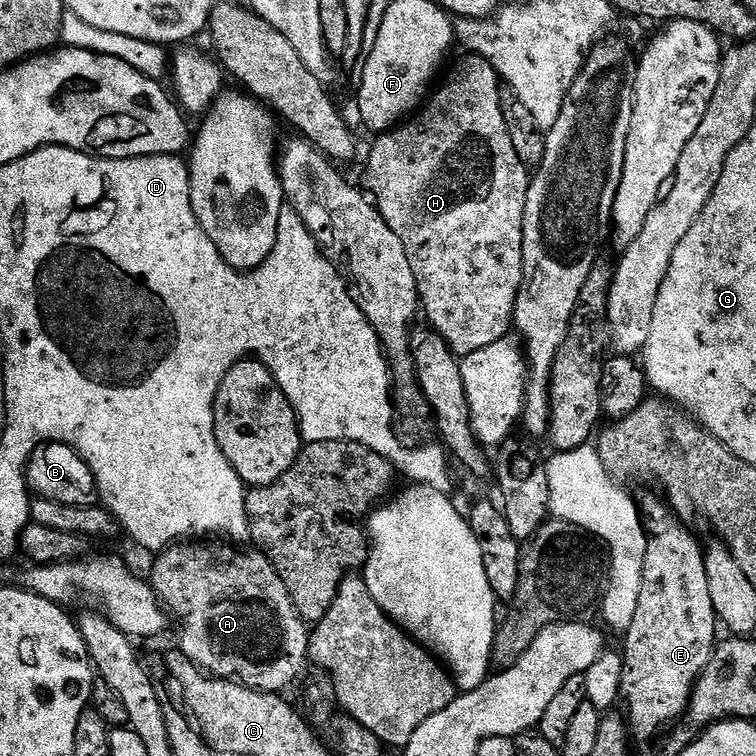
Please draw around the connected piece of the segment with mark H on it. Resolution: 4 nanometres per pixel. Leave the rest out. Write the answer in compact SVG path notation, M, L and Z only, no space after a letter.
M471 54L465 55L465 60L460 60L452 68L452 73L445 78L444 81L439 81L438 87L427 97L426 103L413 115L411 118L405 119L403 123L392 129L391 132L385 132L377 135L376 140L372 144L372 149L368 152L368 188L371 199L374 201L378 211L382 214L382 218L386 218L386 226L390 226L390 230L394 230L394 234L398 234L402 246L406 250L406 254L410 258L410 270L414 270L414 278L416 279L416 289L420 295L420 306L423 315L428 315L427 323L430 325L432 331L437 332L447 344L452 347L453 352L457 357L463 358L474 354L474 350L486 350L486 346L491 346L492 343L505 339L513 331L514 325L512 322L512 315L516 309L516 299L520 293L522 286L522 278L524 277L524 259L522 258L522 242L524 241L524 211L526 210L526 194L528 193L528 182L530 179L530 169L526 167L518 158L518 153L514 150L514 142L510 142L510 130L506 130L506 118L502 118L502 102L500 101L500 89L502 81L499 74L494 70L494 66L488 60L483 60L480 56Z

